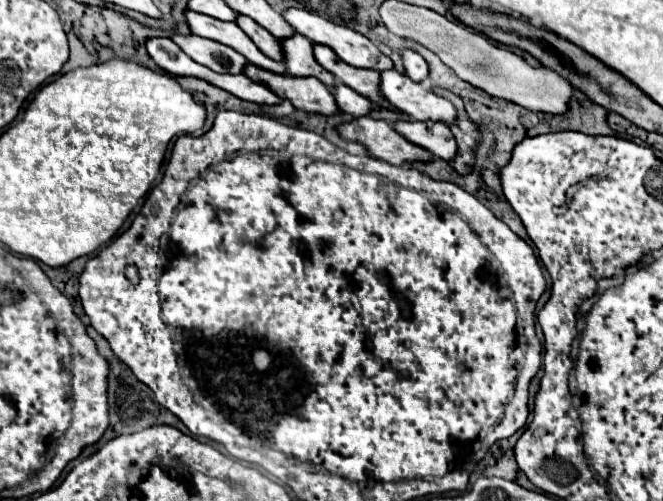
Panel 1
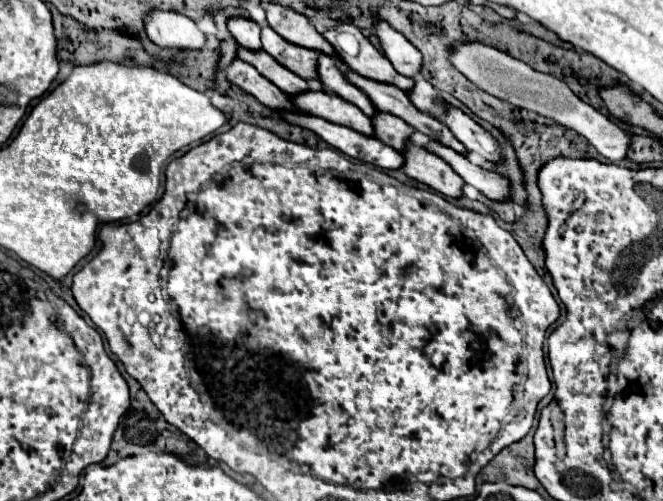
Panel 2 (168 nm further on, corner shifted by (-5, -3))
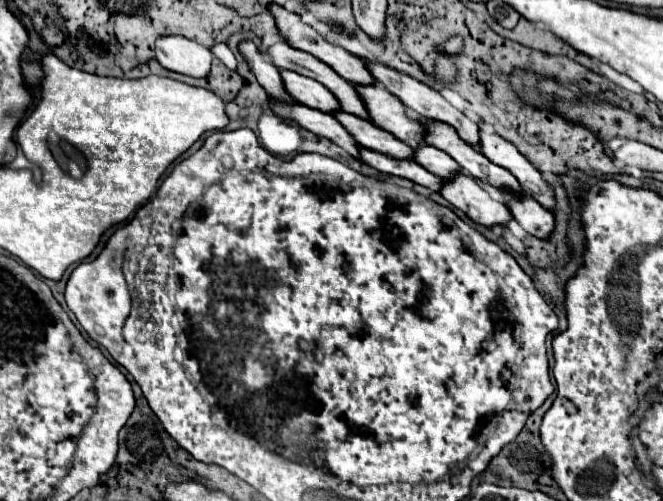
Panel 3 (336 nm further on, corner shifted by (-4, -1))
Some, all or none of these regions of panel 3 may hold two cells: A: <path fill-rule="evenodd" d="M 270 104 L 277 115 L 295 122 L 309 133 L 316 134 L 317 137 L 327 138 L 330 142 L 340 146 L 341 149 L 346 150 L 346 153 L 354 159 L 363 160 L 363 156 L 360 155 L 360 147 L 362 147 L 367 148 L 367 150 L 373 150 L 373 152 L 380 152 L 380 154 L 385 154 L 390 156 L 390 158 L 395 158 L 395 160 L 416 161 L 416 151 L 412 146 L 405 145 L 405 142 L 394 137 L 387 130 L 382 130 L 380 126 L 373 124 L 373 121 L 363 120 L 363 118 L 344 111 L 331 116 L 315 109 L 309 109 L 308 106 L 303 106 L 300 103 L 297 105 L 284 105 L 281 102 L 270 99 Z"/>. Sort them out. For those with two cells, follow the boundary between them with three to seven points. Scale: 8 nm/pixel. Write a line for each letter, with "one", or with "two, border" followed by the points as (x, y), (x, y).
A: two, border (332, 116), (347, 131), (360, 146)

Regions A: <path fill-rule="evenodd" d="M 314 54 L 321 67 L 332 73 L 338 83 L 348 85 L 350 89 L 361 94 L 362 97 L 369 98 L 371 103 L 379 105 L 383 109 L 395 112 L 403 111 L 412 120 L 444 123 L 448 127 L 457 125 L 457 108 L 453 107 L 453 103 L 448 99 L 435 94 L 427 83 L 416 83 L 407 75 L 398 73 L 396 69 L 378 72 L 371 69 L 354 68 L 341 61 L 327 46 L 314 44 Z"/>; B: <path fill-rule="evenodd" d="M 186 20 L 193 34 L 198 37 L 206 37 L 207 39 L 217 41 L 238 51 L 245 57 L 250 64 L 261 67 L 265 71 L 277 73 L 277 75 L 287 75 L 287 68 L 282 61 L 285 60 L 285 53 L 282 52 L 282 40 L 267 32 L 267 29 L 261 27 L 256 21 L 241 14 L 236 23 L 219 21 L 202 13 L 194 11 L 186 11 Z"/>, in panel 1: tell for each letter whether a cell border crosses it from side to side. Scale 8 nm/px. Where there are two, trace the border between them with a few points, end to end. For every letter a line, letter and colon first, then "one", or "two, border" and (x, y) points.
A: two, border (381, 72), (380, 91), (397, 110)
B: two, border (235, 24), (264, 54), (281, 62)

